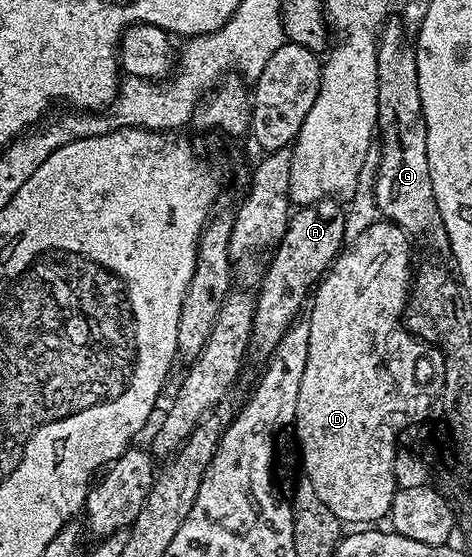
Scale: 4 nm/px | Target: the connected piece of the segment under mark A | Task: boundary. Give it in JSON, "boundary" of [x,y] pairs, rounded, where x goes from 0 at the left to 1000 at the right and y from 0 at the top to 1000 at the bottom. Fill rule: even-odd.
{"boundary":[[[684,354],[661,368],[638,368],[610,391],[610,406],[597,422],[593,438],[574,456],[576,470],[551,504],[551,519],[542,526],[542,557],[534,575],[534,610],[530,634],[551,652],[566,650],[576,639],[581,623],[597,601],[629,575],[636,546],[655,539],[665,513],[684,492],[703,479],[706,469],[720,460],[733,434],[729,417],[731,370],[718,359]]]}

